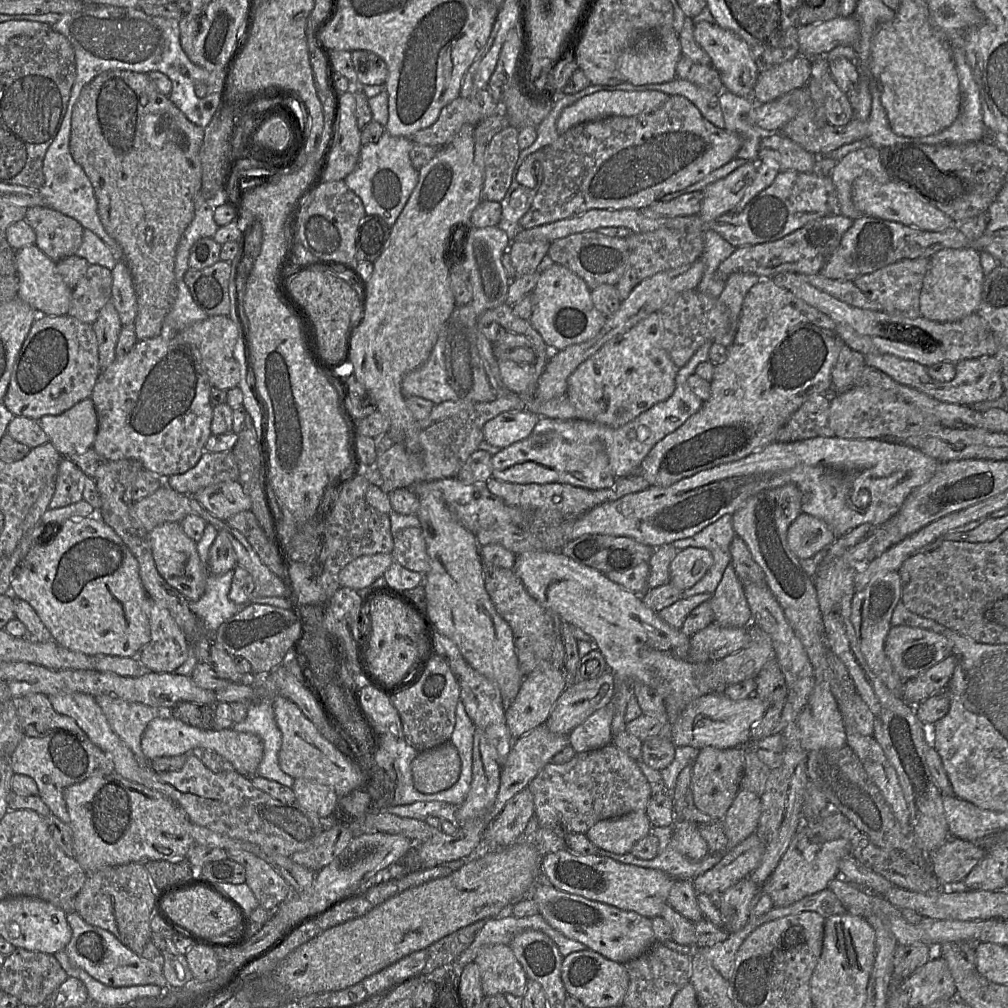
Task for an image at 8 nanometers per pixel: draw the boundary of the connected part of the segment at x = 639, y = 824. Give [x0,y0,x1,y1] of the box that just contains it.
[585,811,651,855]

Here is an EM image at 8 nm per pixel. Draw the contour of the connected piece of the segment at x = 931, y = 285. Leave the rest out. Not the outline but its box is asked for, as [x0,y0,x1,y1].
[920,248,984,322]

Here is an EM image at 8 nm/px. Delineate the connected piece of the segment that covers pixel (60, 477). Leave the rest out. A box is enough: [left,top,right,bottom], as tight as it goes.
[49,457,86,508]

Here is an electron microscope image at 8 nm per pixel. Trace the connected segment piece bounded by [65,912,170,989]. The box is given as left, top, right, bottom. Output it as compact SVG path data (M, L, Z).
M77 912L66 913L66 920L72 930L72 937L65 952L72 965L111 987L154 984L163 989L170 988L162 972L153 971L148 961L121 943L111 932L87 923Z

